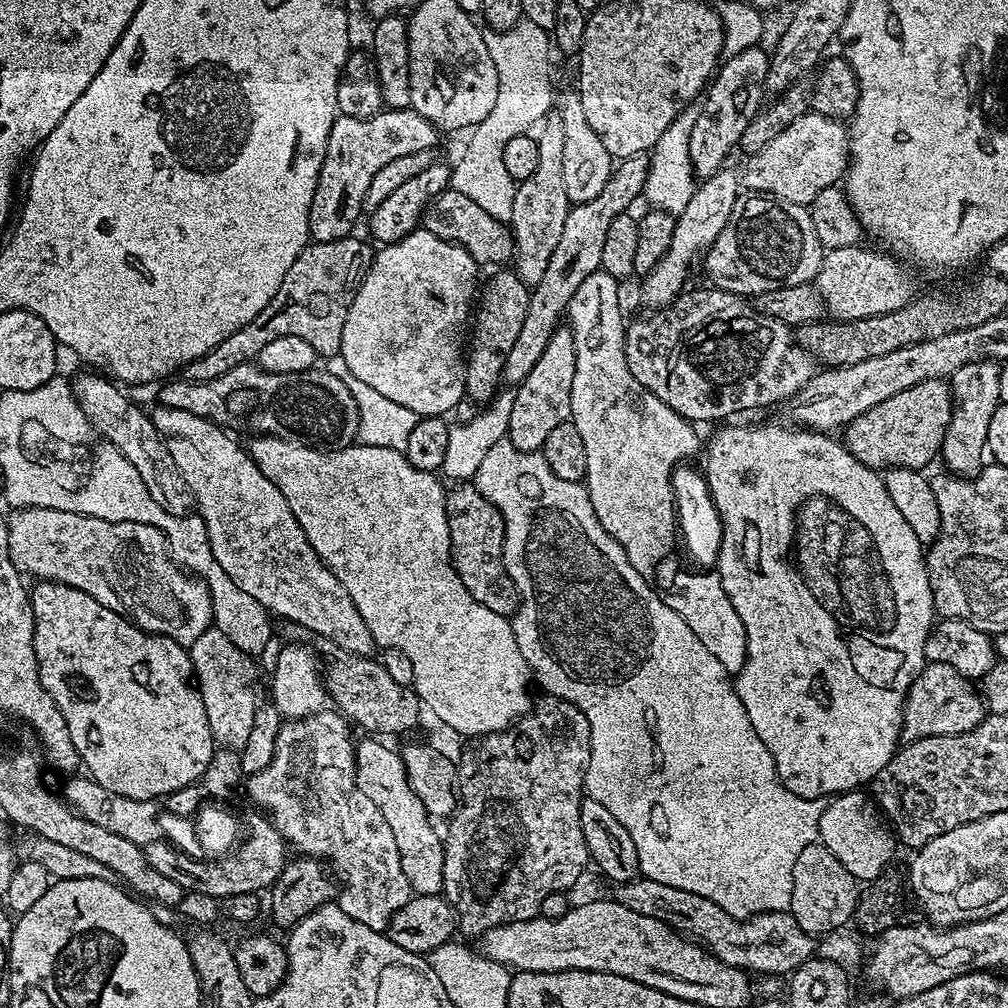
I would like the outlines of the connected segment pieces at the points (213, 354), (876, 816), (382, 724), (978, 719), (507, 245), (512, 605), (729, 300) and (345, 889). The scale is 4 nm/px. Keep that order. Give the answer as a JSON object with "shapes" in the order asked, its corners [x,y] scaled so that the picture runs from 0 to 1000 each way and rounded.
{"shapes":[[[[356,233],[340,234],[331,240],[310,240],[299,248],[296,256],[284,268],[276,292],[264,300],[264,304],[240,327],[232,327],[224,339],[216,339],[212,347],[192,355],[181,367],[182,376],[188,379],[209,379],[232,363],[240,363],[253,358],[262,344],[272,335],[291,333],[300,335],[307,343],[312,343],[314,354],[336,353],[339,343],[339,323],[343,323],[343,312],[351,300],[357,281],[367,268],[371,246],[364,237],[356,238]]],[[[853,784],[835,786],[821,794],[813,816],[813,836],[817,837],[851,875],[858,877],[884,858],[882,855],[891,837],[872,801],[855,787]]],[[[337,653],[329,655],[320,664],[320,675],[324,680],[324,689],[328,697],[354,723],[362,722],[362,727],[372,728],[377,732],[393,730],[396,726],[405,726],[417,718],[419,699],[412,683],[395,681],[387,669],[383,669],[380,658],[373,653]]],[[[921,657],[909,670],[901,683],[901,689],[897,691],[893,733],[897,738],[905,738],[915,732],[958,728],[974,717],[977,709],[973,684],[963,674],[956,672],[944,661]]],[[[445,186],[444,189],[435,192],[425,201],[419,215],[419,224],[427,232],[431,232],[439,238],[446,238],[450,242],[457,242],[466,252],[466,256],[472,258],[473,263],[492,262],[488,264],[500,264],[509,257],[510,243],[508,240],[507,225],[499,218],[491,218],[482,208],[467,196],[462,196],[454,188]]],[[[471,479],[456,480],[445,487],[444,521],[448,539],[448,560],[452,563],[458,581],[478,601],[486,601],[490,609],[507,612],[516,599],[516,586],[510,581],[500,561],[500,515],[488,499],[472,485]]],[[[709,284],[701,285],[690,286],[688,290],[680,288],[660,306],[644,309],[642,311],[644,313],[639,313],[636,317],[629,318],[628,321],[626,318],[622,322],[619,331],[619,350],[621,351],[621,359],[625,363],[625,371],[629,371],[629,375],[633,375],[633,379],[637,379],[637,383],[641,383],[641,387],[645,387],[653,395],[657,395],[657,399],[661,399],[661,403],[665,403],[674,413],[678,413],[684,419],[718,417],[721,413],[732,412],[733,409],[746,409],[749,405],[762,405],[769,397],[785,398],[786,394],[791,393],[798,386],[800,379],[811,371],[811,358],[803,353],[800,346],[790,340],[787,326],[783,322],[749,308],[738,311],[741,306],[744,306],[743,299],[739,295],[729,294],[727,290],[717,290]]],[[[328,705],[280,717],[266,759],[247,774],[245,771],[244,782],[246,778],[246,790],[252,797],[266,802],[271,819],[295,846],[324,855],[331,865],[333,860],[332,868],[339,874],[337,901],[359,919],[381,925],[391,906],[403,899],[411,886],[399,867],[395,835],[379,812],[379,804],[357,783],[350,723],[336,705]]]]}

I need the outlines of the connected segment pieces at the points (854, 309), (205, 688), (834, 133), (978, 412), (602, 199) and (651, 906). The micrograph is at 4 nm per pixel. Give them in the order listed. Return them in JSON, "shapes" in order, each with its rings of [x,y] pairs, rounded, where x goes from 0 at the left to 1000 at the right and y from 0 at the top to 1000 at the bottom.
{"shapes":[[[[835,244],[818,249],[808,285],[816,296],[820,313],[826,318],[878,313],[887,308],[895,308],[895,304],[909,297],[911,287],[908,272],[896,266],[893,263],[896,261],[888,253],[872,249],[860,250],[857,244]]],[[[213,621],[204,624],[187,644],[212,735],[225,743],[238,744],[234,742],[240,742],[247,736],[254,716],[253,654],[236,645],[228,633]]],[[[805,109],[796,113],[796,117],[788,117],[760,149],[752,149],[752,153],[741,156],[738,171],[736,170],[736,183],[743,191],[770,194],[773,198],[788,200],[789,202],[805,203],[806,197],[812,192],[812,188],[832,184],[835,176],[841,170],[843,158],[843,131],[832,119],[824,119],[815,113]]],[[[971,357],[954,363],[942,375],[944,386],[944,414],[938,427],[935,457],[941,469],[952,474],[963,474],[971,470],[978,460],[978,441],[982,415],[986,415],[986,407],[993,400],[990,387],[992,361],[987,357]]],[[[642,154],[626,155],[614,160],[607,168],[607,176],[601,181],[597,192],[580,202],[568,202],[562,212],[562,221],[558,223],[558,232],[554,235],[554,244],[550,252],[546,252],[546,260],[542,260],[542,272],[538,272],[538,280],[534,280],[524,296],[522,315],[518,318],[518,327],[514,331],[510,343],[506,343],[506,351],[502,351],[500,360],[501,382],[514,383],[530,367],[534,355],[538,355],[538,347],[546,339],[550,327],[557,324],[563,309],[565,296],[569,296],[569,288],[585,276],[585,272],[596,269],[597,243],[601,240],[601,228],[605,228],[605,220],[618,214],[632,197],[636,197],[639,182],[643,176]]],[[[632,871],[620,877],[610,878],[609,892],[617,899],[625,899],[632,907],[641,907],[641,911],[653,911],[653,915],[661,915],[670,925],[678,925],[680,929],[695,936],[718,956],[729,960],[737,960],[743,966],[754,964],[758,968],[777,969],[786,965],[793,956],[807,951],[811,934],[803,925],[798,925],[796,919],[786,910],[786,906],[757,905],[751,909],[743,909],[734,913],[731,909],[720,907],[712,895],[704,895],[704,891],[696,891],[696,887],[685,887],[685,883],[673,883],[673,879],[661,879],[661,875],[649,875]]]]}

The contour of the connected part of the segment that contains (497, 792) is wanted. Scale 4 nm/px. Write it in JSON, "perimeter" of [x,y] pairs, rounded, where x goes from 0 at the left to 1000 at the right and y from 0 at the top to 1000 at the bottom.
{"perimeter":[[[553,690],[537,691],[503,724],[475,731],[476,739],[468,750],[476,755],[461,774],[459,771],[458,797],[443,814],[444,826],[438,829],[439,888],[452,902],[455,924],[469,931],[511,913],[533,912],[542,887],[563,886],[585,857],[575,811],[575,796],[581,786],[579,768],[585,760],[585,716],[573,700]]]}

